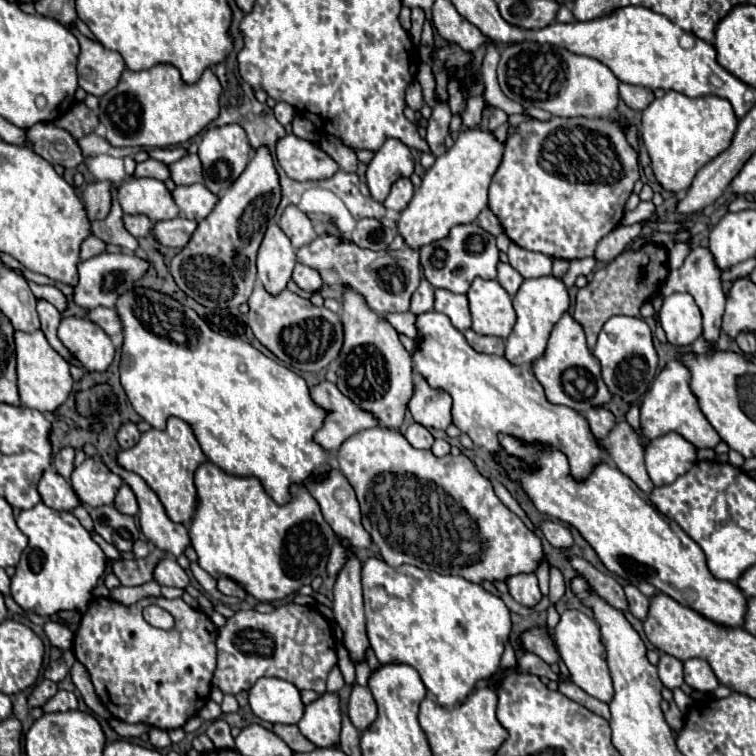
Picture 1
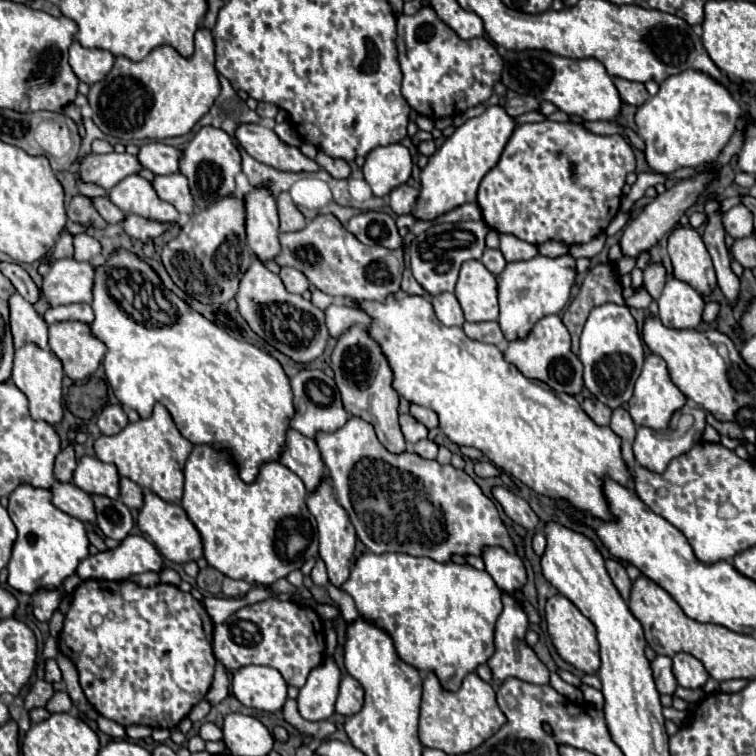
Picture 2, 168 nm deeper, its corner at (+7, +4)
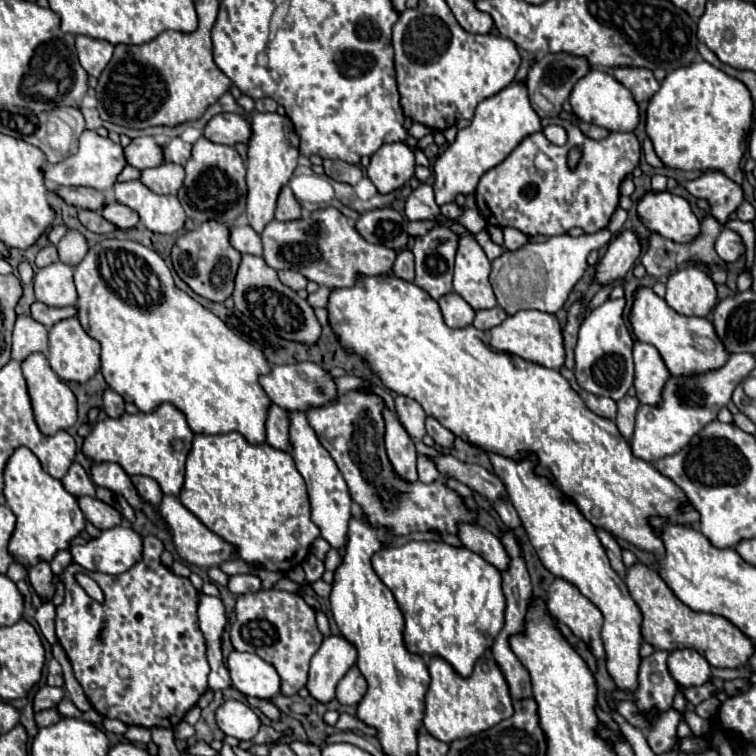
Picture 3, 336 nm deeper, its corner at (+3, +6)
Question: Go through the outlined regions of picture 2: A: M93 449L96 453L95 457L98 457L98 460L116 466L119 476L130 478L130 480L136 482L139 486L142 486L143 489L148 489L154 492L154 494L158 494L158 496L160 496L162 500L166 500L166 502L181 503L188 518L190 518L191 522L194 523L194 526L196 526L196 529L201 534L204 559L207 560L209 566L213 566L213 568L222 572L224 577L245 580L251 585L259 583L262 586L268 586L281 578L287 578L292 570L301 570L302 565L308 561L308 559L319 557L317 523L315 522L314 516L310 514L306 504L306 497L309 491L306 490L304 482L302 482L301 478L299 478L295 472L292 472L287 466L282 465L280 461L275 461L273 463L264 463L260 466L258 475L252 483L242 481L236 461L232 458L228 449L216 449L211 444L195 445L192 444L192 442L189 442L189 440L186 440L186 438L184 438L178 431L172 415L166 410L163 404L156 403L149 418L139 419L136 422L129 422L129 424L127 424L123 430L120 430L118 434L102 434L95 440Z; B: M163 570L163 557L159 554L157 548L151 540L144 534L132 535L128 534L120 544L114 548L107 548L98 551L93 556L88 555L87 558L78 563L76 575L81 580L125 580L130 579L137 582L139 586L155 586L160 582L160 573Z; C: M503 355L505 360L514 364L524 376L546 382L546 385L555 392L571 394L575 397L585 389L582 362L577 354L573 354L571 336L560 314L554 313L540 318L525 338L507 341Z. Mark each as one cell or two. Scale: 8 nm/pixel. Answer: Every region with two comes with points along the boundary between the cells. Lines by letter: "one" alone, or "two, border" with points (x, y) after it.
A: two, border (195, 445), (189, 452), (183, 465), (184, 479), (181, 502)
B: two, border (159, 573), (149, 570), (129, 578)
C: one

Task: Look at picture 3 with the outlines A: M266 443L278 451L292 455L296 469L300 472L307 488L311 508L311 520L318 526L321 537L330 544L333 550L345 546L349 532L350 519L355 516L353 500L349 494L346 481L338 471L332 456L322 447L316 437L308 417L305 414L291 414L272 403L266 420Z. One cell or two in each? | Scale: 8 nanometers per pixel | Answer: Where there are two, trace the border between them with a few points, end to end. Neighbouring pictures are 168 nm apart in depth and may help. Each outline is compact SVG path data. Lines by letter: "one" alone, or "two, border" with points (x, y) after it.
A: two, border (289, 413), (287, 415), (290, 423), (289, 441), (292, 445), (290, 452)

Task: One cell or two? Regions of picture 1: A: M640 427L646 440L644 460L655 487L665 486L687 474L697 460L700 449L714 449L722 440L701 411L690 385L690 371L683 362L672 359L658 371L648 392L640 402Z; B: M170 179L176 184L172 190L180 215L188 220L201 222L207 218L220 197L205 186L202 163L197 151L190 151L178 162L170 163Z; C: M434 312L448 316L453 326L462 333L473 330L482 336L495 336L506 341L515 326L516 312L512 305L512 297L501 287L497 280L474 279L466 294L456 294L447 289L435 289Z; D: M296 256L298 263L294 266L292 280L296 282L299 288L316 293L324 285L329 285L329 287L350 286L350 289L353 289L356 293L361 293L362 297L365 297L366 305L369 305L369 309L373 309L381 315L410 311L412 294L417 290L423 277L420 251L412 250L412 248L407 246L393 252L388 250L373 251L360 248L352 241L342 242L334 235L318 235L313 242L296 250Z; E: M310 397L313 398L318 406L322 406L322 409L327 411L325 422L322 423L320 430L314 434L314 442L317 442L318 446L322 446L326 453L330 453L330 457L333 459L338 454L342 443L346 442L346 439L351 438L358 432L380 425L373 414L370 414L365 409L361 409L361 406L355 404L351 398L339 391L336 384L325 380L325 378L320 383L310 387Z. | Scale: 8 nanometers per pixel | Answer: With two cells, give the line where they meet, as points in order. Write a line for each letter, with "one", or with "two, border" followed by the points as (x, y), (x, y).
A: two, border (646, 440), (669, 431), (674, 431), (689, 441), (697, 451)
B: two, border (204, 183), (190, 184), (176, 186)
C: two, border (466, 294), (471, 316), (470, 329)
D: two, border (298, 263), (304, 263), (312, 267), (324, 284)
E: one

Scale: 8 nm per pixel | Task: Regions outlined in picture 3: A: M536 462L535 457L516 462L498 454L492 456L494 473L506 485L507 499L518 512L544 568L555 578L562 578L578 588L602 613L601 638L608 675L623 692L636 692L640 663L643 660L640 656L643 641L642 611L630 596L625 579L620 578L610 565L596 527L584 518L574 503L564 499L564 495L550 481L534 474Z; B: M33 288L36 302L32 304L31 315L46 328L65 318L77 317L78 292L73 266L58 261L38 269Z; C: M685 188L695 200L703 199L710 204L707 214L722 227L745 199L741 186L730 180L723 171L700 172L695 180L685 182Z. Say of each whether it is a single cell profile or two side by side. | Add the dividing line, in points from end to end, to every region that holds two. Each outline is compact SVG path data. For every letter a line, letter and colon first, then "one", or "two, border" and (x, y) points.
A: one
B: two, border (36, 301), (42, 301), (47, 305), (53, 306), (75, 305)
C: one

